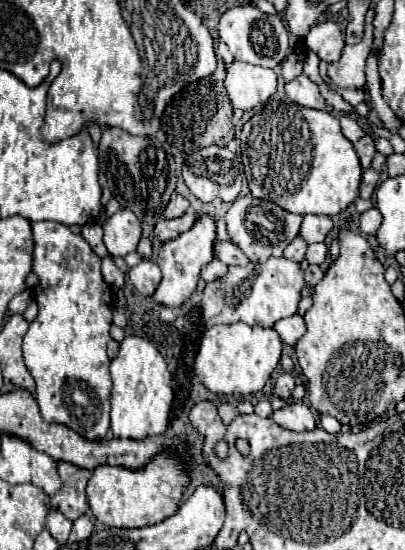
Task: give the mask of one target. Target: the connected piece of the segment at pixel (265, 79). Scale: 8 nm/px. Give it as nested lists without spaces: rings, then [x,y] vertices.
[[[236,60],[226,68],[224,86],[234,108],[250,110],[262,106],[276,92],[276,70]]]

